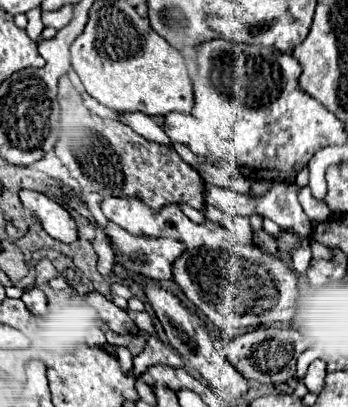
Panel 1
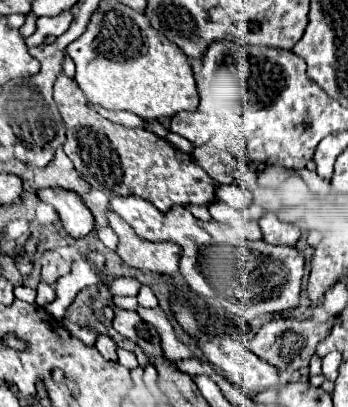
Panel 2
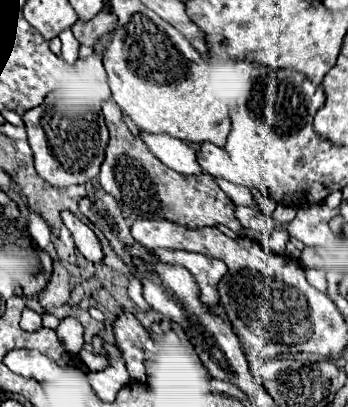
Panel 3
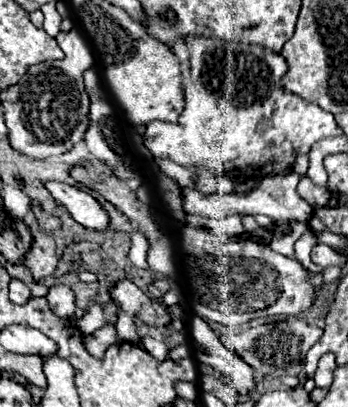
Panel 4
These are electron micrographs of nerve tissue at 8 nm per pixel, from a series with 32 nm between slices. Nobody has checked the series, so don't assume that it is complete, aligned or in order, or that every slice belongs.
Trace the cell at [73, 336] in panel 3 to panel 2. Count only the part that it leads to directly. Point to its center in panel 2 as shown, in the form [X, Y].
[46, 294]

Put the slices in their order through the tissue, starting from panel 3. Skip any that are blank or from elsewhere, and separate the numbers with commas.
3, 4, 1, 2

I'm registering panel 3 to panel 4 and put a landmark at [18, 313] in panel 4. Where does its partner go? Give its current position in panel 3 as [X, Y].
[27, 338]

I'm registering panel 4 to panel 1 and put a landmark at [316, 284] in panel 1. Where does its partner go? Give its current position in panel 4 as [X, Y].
[320, 271]

